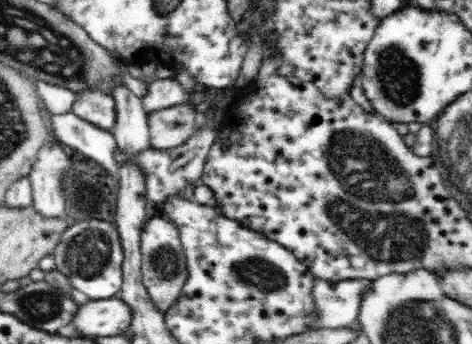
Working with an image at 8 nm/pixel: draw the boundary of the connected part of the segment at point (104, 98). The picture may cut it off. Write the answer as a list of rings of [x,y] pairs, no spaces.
[[[105,87],[76,92],[72,112],[102,130],[110,131],[116,124],[116,101]]]

